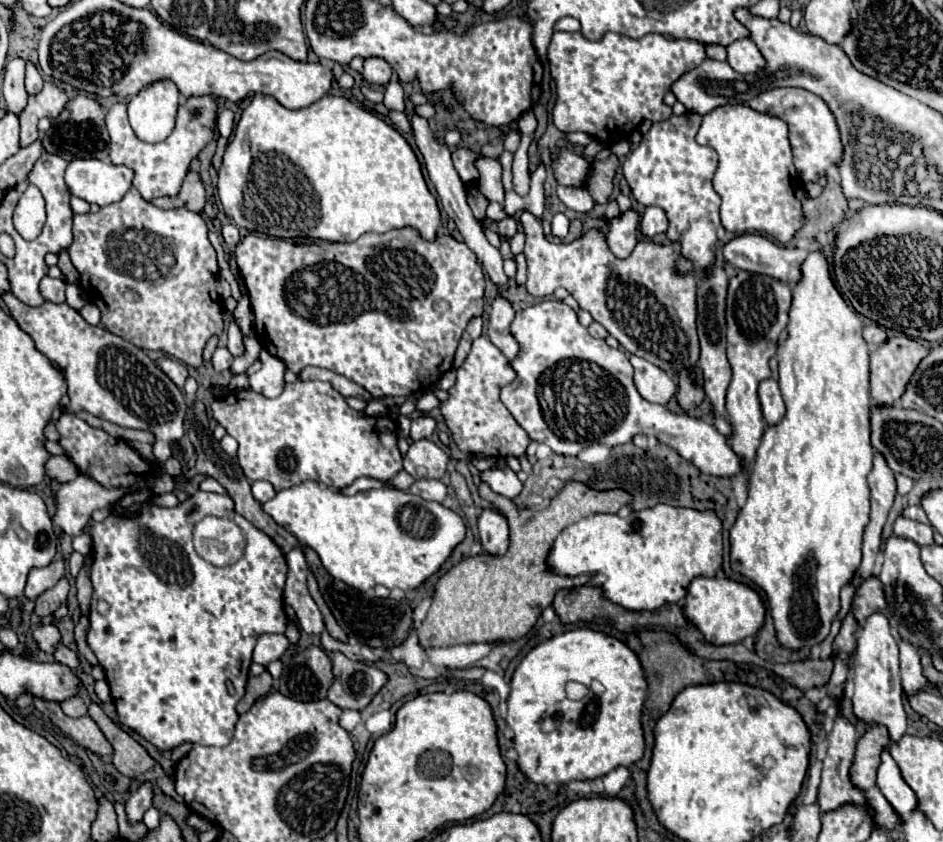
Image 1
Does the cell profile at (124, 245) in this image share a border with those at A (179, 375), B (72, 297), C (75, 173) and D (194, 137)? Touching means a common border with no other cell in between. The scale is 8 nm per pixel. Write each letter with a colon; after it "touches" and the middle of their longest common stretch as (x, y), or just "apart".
A: touches (176, 359)
B: touches (82, 292)
C: touches (119, 200)
D: touches (141, 195)

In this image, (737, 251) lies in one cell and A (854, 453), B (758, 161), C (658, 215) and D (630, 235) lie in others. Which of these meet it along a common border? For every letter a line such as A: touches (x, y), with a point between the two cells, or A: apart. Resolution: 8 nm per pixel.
A: touches (800, 267)
B: touches (764, 235)
C: apart
D: apart

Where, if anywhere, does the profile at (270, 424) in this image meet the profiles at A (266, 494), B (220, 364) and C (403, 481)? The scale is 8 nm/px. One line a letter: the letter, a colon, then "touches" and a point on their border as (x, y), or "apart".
A: touches (268, 482)
B: apart
C: touches (395, 474)

